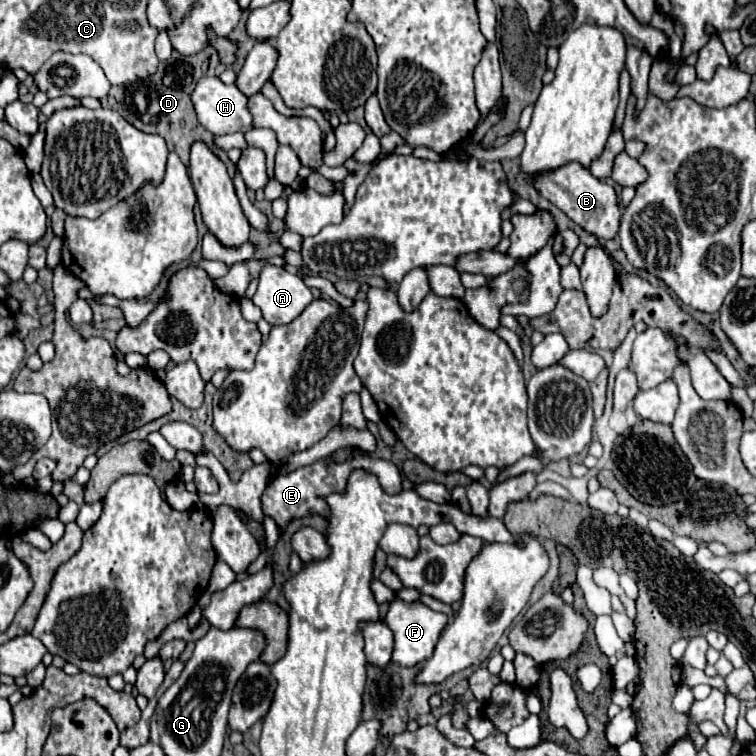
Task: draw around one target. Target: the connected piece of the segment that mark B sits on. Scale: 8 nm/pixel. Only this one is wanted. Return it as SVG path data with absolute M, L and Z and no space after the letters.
M568 163L560 169L556 169L556 171L542 173L540 177L532 179L532 185L540 191L542 197L546 197L552 205L562 209L586 233L598 237L598 241L610 241L610 239L616 237L616 233L620 229L620 215L622 215L618 195L614 191L614 187L610 187L602 179L596 179L582 165Z

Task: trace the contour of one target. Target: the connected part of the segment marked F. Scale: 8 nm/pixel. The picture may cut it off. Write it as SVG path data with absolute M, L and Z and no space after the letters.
M394 599L390 603L388 615L386 615L386 623L394 633L394 653L392 653L392 661L402 665L402 667L410 667L410 665L418 665L424 659L428 659L438 643L438 637L442 635L448 617L444 613L432 611L430 607L422 605L422 603L404 603L402 599Z

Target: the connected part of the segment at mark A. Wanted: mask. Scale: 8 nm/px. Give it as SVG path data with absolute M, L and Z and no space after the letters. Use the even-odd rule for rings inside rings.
M266 265L258 279L254 305L270 325L286 325L294 321L312 301L312 291L306 283L282 267Z

